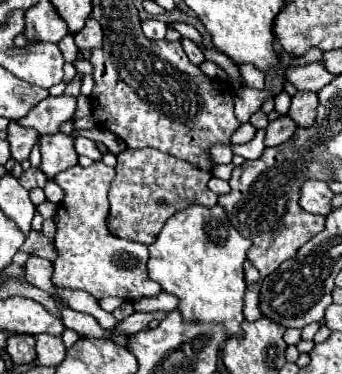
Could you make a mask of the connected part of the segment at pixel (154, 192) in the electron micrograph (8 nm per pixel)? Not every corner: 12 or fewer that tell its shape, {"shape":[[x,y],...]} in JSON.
{"shape":[[163,151],[117,155],[107,229],[155,243],[193,203],[211,171]]}

